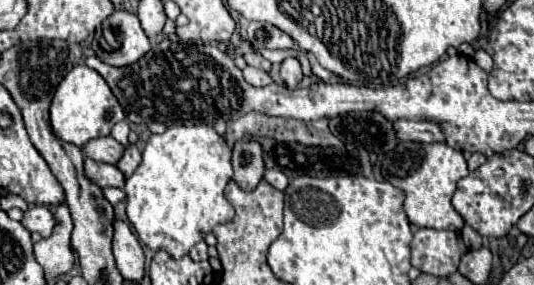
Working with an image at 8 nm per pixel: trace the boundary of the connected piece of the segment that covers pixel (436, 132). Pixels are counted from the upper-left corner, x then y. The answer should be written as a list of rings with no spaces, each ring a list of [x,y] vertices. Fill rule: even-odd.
[[[399,119],[393,125],[397,125],[397,137],[401,141],[419,141],[419,143],[443,143],[445,141],[443,129],[433,121]]]

